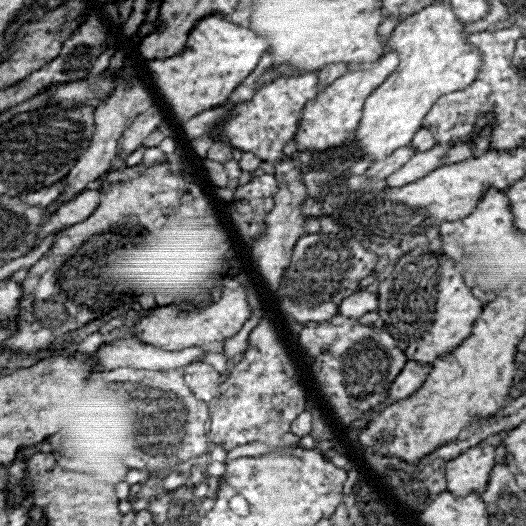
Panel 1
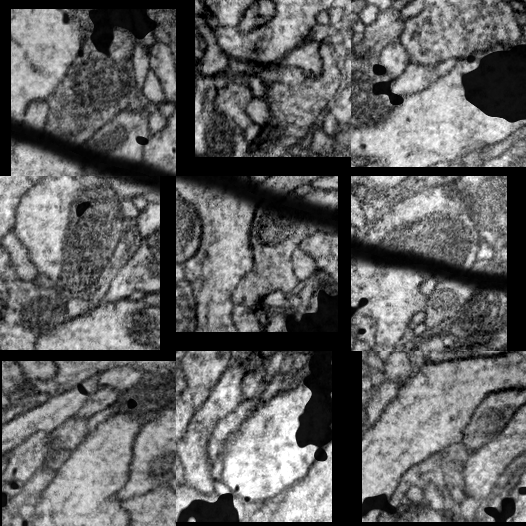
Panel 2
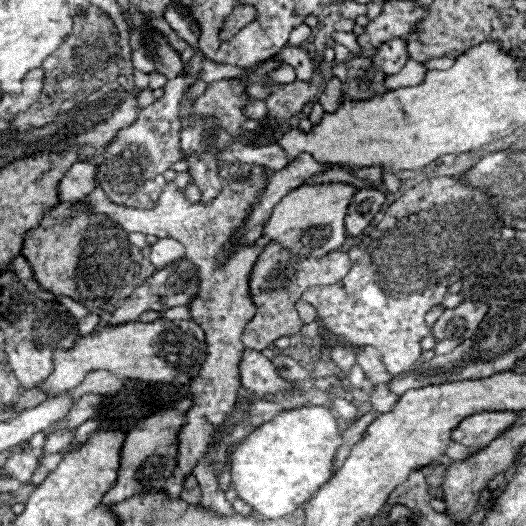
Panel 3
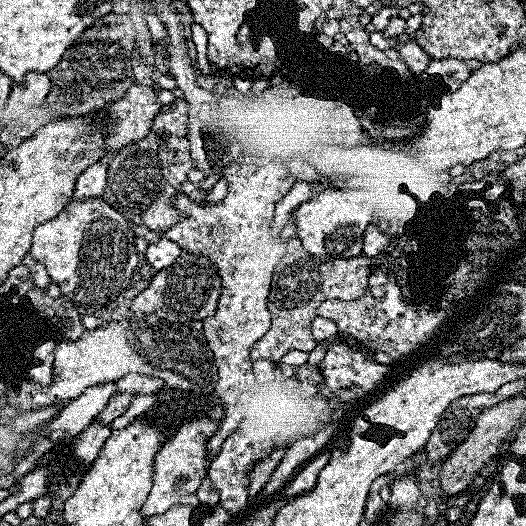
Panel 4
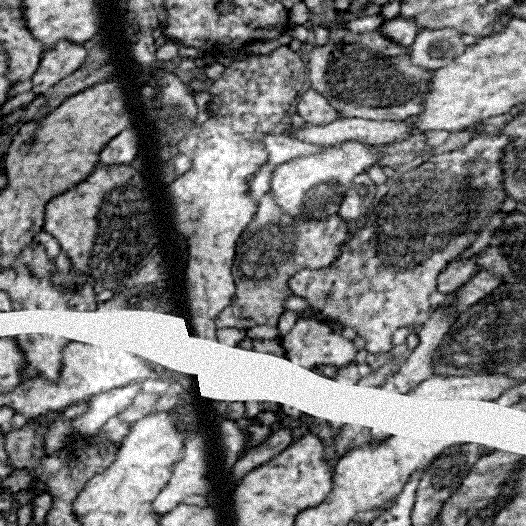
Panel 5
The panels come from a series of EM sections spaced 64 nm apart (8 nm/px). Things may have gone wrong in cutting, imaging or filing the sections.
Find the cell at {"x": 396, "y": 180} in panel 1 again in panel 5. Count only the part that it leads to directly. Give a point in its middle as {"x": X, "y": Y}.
{"x": 111, "y": 404}

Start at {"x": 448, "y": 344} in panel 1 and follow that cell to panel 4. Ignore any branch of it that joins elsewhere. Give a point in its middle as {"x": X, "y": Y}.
{"x": 89, "y": 250}

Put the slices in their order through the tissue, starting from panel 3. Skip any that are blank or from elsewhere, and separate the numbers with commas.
3, 2, 4, 5, 1

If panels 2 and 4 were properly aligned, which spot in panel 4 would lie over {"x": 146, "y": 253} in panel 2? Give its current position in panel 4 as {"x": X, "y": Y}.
{"x": 163, "y": 287}

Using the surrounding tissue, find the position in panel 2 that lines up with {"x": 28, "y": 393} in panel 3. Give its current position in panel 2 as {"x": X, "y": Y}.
{"x": 33, "y": 393}

